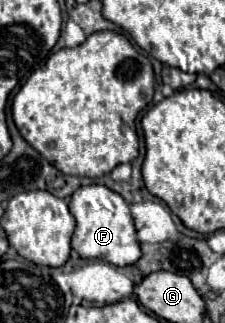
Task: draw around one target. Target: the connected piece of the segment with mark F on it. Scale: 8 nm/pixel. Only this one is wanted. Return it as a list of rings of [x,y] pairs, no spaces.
[[[101,184],[83,186],[71,196],[69,210],[77,220],[77,228],[71,238],[71,248],[81,258],[105,260],[113,266],[131,266],[141,258],[141,248],[137,240],[137,230],[129,212],[129,204],[117,192]]]

